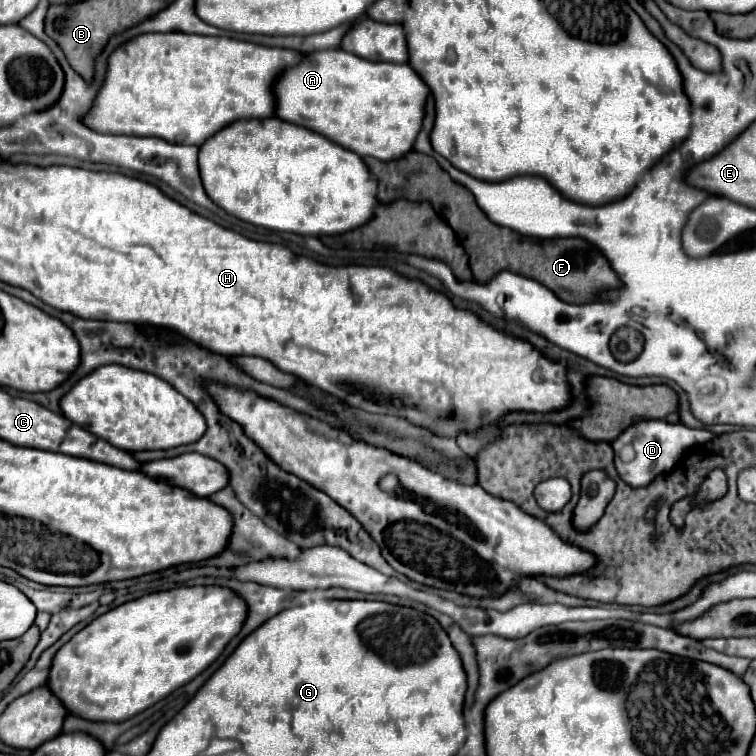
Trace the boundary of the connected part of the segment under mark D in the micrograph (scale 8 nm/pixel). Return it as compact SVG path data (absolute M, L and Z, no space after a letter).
M642 420L640 424L626 428L626 432L622 432L612 442L612 448L616 452L616 470L626 484L632 484L634 488L638 488L638 486L652 482L660 472L670 470L686 448L690 448L694 444L710 442L714 438L718 438L718 434L714 434L710 430L688 428L684 424L670 424L670 422L662 422L662 420Z

